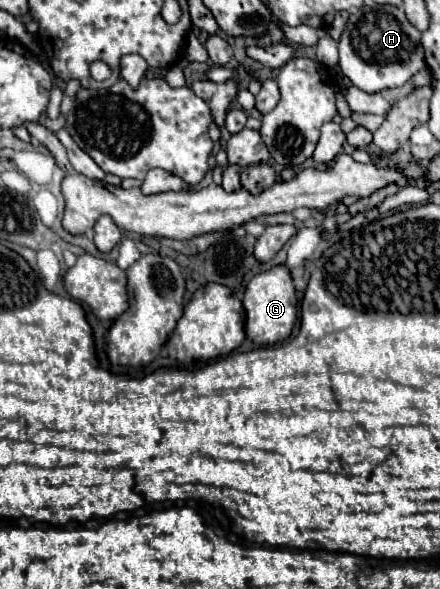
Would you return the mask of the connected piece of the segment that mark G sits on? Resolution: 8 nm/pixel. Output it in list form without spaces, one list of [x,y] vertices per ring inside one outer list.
[[[279,264],[267,272],[253,276],[243,296],[243,308],[245,308],[245,332],[253,342],[277,344],[287,340],[297,320],[297,290],[289,268],[285,264]]]

